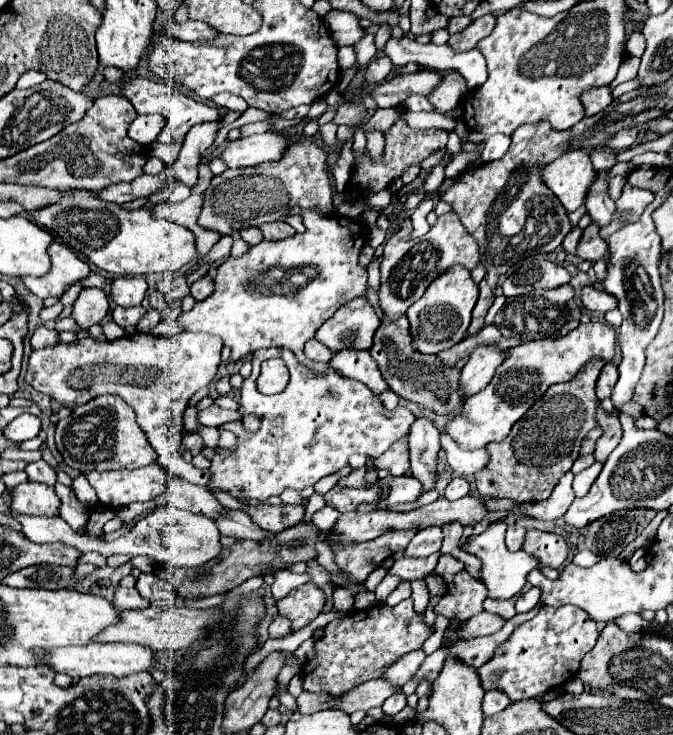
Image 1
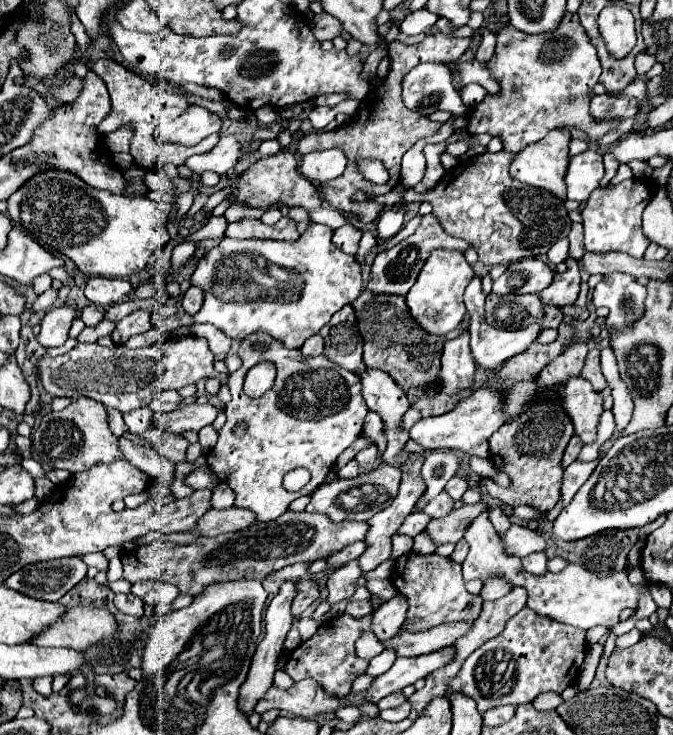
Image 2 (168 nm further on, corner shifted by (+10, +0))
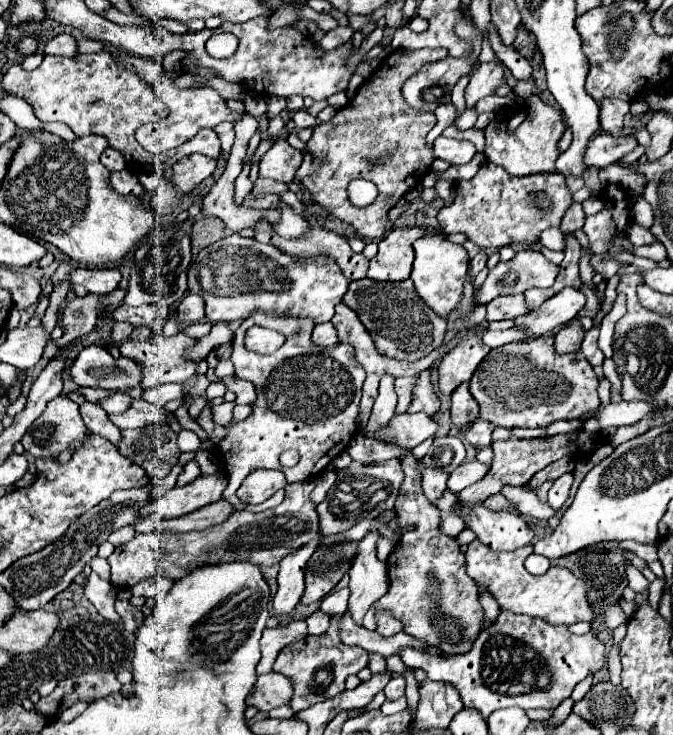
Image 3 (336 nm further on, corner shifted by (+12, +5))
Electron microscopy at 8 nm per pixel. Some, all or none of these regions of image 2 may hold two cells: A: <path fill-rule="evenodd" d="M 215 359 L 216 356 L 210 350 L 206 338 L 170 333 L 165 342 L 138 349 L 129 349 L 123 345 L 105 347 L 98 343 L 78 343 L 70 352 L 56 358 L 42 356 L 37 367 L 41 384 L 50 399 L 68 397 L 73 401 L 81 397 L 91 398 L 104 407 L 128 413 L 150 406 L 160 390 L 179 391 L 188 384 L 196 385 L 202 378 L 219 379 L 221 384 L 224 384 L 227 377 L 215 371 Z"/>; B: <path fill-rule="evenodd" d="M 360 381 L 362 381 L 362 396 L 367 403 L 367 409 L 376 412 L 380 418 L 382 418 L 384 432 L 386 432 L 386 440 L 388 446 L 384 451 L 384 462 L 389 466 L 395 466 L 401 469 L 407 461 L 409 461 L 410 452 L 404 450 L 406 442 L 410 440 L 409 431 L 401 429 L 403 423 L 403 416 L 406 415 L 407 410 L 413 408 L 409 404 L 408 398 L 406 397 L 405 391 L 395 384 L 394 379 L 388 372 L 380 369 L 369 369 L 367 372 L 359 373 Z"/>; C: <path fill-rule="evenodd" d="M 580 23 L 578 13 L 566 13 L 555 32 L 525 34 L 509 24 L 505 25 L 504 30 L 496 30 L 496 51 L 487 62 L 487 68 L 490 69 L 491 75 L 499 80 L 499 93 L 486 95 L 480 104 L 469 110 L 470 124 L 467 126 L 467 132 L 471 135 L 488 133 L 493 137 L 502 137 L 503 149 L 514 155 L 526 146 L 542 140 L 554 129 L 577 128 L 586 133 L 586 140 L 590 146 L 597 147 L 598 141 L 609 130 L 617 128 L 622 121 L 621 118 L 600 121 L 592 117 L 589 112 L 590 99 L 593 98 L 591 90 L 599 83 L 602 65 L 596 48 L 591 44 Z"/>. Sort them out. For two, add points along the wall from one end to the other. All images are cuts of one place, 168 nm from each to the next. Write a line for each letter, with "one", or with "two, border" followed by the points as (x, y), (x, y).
A: one
B: one
C: one

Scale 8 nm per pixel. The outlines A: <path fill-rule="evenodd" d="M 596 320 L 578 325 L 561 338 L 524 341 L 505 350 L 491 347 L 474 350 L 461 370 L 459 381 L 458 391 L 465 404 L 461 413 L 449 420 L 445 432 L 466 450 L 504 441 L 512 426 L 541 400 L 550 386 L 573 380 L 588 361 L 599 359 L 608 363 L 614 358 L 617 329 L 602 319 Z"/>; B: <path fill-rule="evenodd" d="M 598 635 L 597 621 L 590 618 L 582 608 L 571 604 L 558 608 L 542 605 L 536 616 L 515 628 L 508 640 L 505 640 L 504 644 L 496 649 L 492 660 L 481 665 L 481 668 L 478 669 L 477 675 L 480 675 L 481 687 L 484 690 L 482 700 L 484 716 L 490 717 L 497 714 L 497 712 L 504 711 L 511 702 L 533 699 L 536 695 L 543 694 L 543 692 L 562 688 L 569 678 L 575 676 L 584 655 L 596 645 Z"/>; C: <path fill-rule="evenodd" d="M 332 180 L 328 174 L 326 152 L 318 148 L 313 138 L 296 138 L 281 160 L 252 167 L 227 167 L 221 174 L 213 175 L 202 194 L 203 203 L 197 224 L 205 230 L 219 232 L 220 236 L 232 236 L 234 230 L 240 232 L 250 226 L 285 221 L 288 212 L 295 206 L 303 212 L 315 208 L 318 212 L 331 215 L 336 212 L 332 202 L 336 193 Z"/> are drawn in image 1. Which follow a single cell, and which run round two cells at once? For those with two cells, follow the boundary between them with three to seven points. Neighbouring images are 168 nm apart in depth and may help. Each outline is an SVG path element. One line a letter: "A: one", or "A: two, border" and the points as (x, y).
A: two, border (507, 349), (502, 362), (494, 371), (488, 383), (482, 389), (470, 395), (465, 401)
B: two, border (484, 691), (489, 689), (501, 690), (511, 701)
C: one

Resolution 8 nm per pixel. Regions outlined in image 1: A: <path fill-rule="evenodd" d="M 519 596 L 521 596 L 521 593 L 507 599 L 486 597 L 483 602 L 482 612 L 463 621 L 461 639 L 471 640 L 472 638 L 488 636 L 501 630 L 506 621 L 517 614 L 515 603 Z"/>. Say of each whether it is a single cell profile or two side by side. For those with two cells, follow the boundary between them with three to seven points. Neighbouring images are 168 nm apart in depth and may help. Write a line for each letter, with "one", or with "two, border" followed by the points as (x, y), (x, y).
A: two, border (483, 610), (499, 614), (507, 620)

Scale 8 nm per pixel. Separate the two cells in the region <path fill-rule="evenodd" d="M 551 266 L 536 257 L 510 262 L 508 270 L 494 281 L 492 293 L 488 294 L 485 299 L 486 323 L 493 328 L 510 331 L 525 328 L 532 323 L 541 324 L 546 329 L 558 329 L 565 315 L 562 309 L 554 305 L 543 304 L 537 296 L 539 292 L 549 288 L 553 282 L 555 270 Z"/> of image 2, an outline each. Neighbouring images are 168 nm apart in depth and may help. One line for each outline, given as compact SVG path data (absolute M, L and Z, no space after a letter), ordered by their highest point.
M536 257L510 262L504 272L492 285L492 293L497 295L539 294L552 284L555 270Z
M490 293L485 299L486 323L493 328L513 331L525 328L532 323L538 323L546 329L558 329L561 323L563 323L564 315L562 309L554 305L543 304L536 294L510 294L502 296Z

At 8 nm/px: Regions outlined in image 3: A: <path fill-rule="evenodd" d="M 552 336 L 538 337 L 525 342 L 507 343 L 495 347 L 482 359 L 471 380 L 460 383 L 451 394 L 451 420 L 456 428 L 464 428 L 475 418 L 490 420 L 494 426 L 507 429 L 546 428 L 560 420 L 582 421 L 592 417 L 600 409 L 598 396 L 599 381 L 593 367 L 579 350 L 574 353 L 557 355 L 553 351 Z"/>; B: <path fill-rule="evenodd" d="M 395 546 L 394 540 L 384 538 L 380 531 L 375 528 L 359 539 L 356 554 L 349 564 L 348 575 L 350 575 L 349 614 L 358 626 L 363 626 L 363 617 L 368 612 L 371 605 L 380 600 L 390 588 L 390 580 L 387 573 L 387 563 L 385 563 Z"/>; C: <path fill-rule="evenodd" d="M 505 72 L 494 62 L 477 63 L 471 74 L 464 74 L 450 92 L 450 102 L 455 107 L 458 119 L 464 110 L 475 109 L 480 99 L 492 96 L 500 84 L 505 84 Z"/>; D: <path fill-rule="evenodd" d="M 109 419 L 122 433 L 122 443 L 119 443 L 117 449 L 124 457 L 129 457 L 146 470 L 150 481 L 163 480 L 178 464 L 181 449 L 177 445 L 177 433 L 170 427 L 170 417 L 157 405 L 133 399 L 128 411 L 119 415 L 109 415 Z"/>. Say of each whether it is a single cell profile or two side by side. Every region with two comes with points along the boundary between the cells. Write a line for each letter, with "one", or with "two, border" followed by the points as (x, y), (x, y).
A: two, border (469, 380), (469, 389), (479, 407), (479, 416)
B: two, border (383, 538), (376, 544), (376, 555), (384, 562)
C: two, border (470, 74), (464, 89), (464, 104), (467, 107)
D: two, border (168, 424), (154, 422), (150, 425), (121, 430)

